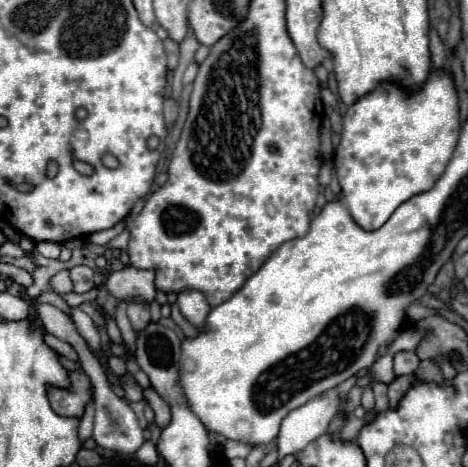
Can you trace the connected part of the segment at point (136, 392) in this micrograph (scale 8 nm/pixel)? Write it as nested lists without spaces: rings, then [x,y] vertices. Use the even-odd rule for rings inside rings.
[[[129,373],[123,375],[123,377],[119,377],[119,385],[123,387],[127,401],[141,401],[141,399],[143,399],[143,389],[141,389],[141,385],[139,385]]]

